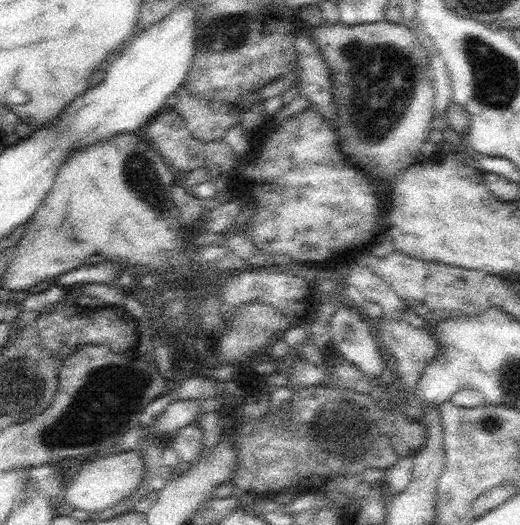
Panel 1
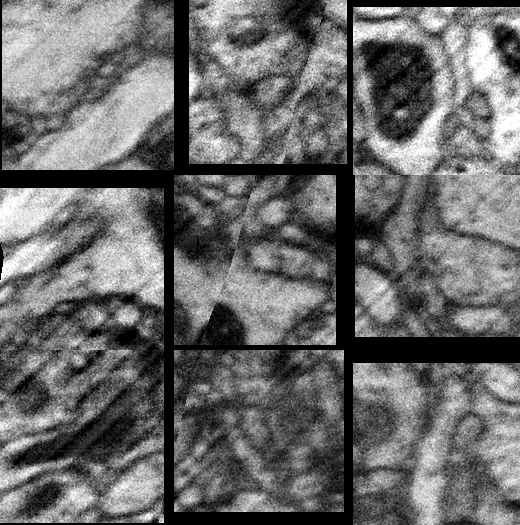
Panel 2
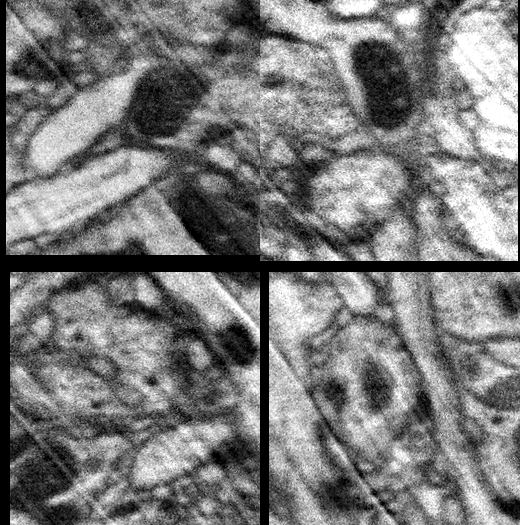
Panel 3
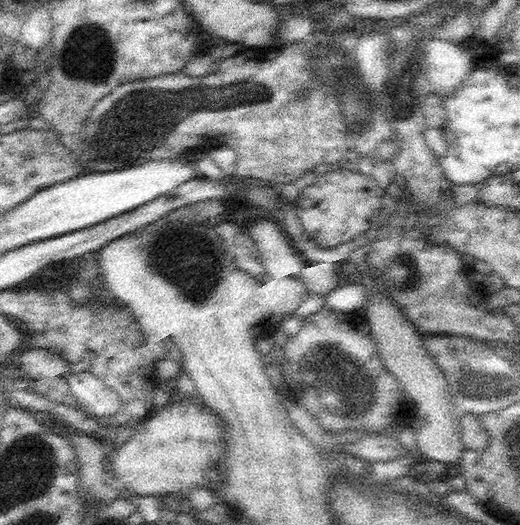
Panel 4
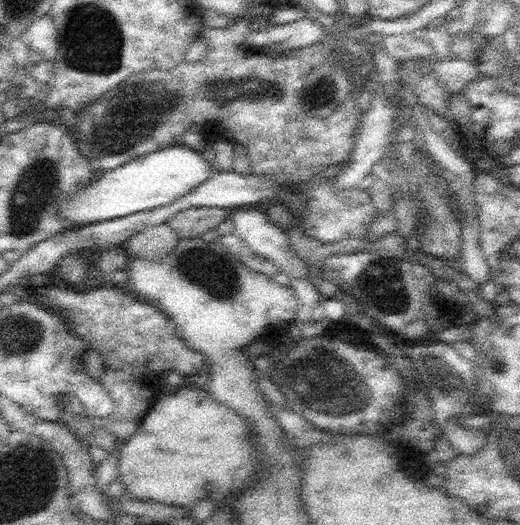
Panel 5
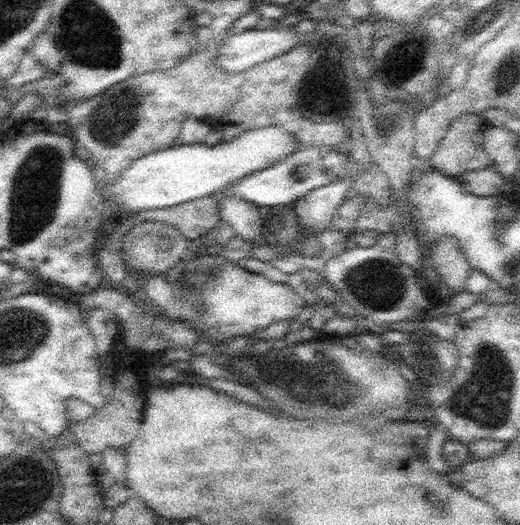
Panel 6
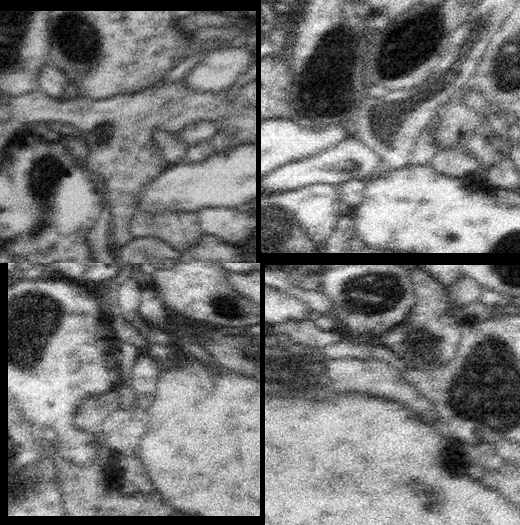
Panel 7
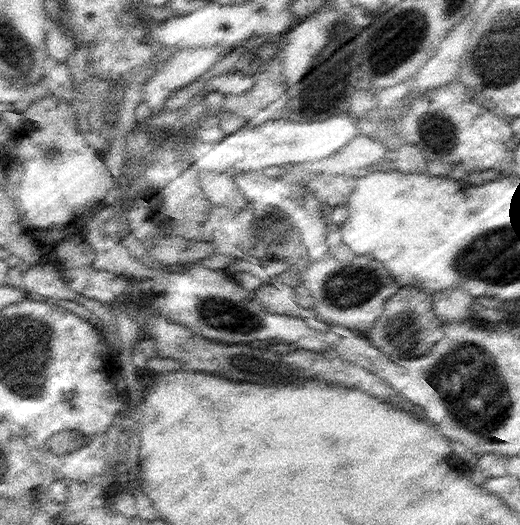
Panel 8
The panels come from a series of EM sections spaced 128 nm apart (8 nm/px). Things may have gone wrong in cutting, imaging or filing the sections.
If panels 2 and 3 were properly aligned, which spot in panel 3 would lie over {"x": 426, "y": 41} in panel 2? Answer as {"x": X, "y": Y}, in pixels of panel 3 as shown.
{"x": 410, "y": 35}

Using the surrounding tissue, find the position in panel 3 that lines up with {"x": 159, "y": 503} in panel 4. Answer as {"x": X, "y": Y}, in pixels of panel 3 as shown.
{"x": 182, "y": 489}

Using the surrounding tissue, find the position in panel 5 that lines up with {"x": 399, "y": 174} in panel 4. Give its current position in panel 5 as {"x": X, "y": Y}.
{"x": 409, "y": 174}

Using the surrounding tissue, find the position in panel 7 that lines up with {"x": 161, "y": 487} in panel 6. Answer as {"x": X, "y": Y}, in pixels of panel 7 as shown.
{"x": 173, "y": 475}

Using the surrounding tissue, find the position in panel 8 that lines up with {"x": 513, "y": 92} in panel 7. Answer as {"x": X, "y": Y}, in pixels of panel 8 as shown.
{"x": 500, "y": 92}

